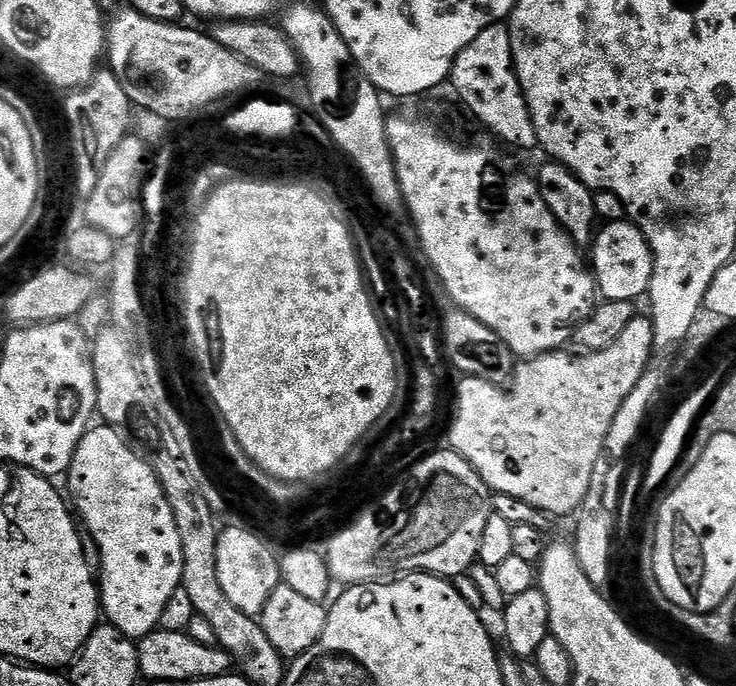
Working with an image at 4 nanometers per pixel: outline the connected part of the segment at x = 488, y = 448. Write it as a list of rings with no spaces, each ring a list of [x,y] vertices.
[[[638,314],[624,327],[622,334],[606,350],[584,352],[579,354],[580,356],[575,356],[574,353],[568,352],[572,350],[557,350],[544,352],[540,356],[534,356],[517,363],[509,388],[491,384],[477,376],[464,376],[461,379],[460,389],[456,392],[456,417],[452,420],[452,433],[448,436],[449,442],[452,443],[449,444],[451,451],[457,452],[466,462],[470,462],[470,466],[474,466],[476,473],[486,481],[493,493],[501,492],[510,498],[525,500],[531,508],[537,508],[539,512],[551,514],[553,517],[555,517],[554,515],[568,516],[572,511],[575,513],[584,504],[586,494],[590,490],[590,478],[594,474],[594,466],[598,462],[598,454],[602,454],[602,446],[608,441],[608,431],[612,429],[614,418],[618,414],[622,402],[626,402],[630,390],[634,390],[634,386],[638,386],[638,382],[644,376],[644,373],[649,371],[650,364],[648,364],[648,359],[654,356],[655,347],[656,335],[652,329],[651,319],[647,315]]]

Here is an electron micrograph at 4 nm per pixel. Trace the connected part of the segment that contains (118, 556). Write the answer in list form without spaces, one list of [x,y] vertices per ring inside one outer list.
[[[89,427],[82,442],[78,442],[72,464],[66,473],[66,481],[68,480],[68,488],[72,491],[71,503],[83,527],[101,550],[98,587],[103,615],[107,623],[138,642],[143,636],[160,627],[162,610],[166,610],[170,594],[174,594],[174,590],[183,585],[182,538],[178,534],[178,522],[174,522],[174,510],[170,510],[170,502],[162,490],[160,480],[154,474],[151,463],[145,457],[143,460],[116,433],[119,431],[115,427],[96,427]]]

